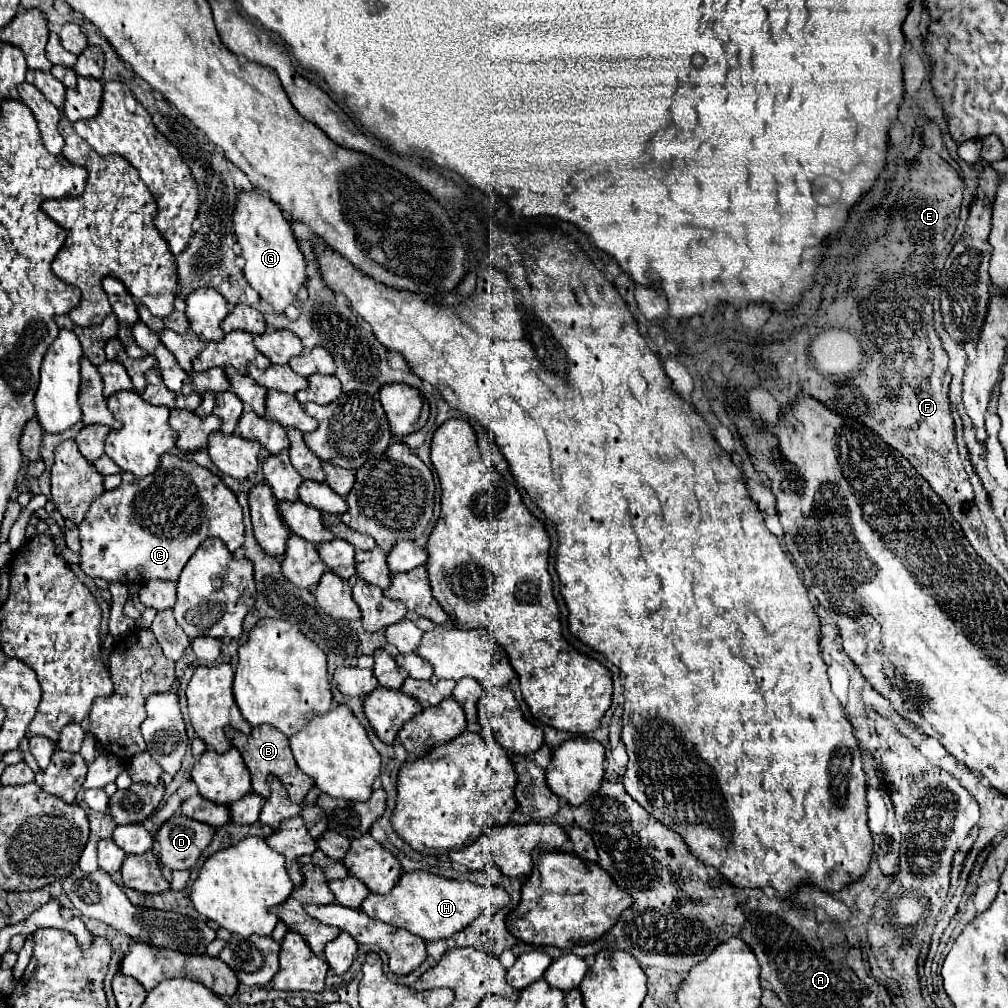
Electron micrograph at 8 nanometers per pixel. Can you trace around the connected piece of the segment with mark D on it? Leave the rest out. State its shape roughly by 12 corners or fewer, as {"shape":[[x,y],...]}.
{"shape":[[185,815],[169,819],[155,839],[161,865],[195,867],[213,827]]}

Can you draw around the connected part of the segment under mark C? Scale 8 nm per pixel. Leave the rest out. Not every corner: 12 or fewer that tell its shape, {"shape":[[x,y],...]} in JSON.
{"shape":[[165,453],[97,497],[81,569],[177,583],[207,537],[243,545],[235,493]]}

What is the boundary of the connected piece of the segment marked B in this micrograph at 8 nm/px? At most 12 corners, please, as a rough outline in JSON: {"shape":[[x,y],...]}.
{"shape":[[269,725],[249,737],[227,727],[253,791],[269,797],[267,777],[301,803],[313,779],[297,767],[289,739]]}

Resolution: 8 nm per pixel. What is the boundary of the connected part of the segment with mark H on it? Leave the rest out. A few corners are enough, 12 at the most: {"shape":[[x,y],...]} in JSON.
{"shape":[[403,873],[361,909],[423,941],[459,933],[503,903],[495,891]]}

